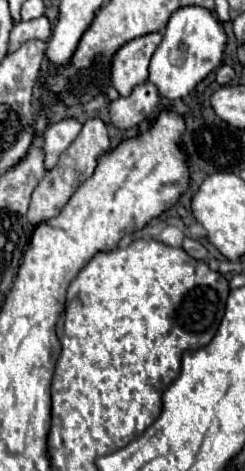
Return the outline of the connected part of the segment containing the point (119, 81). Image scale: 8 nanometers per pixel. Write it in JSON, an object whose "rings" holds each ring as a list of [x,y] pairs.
{"rings":[[[150,32],[126,42],[112,58],[110,84],[120,96],[130,96],[132,88],[148,80],[150,58],[162,42],[162,32]]]}

